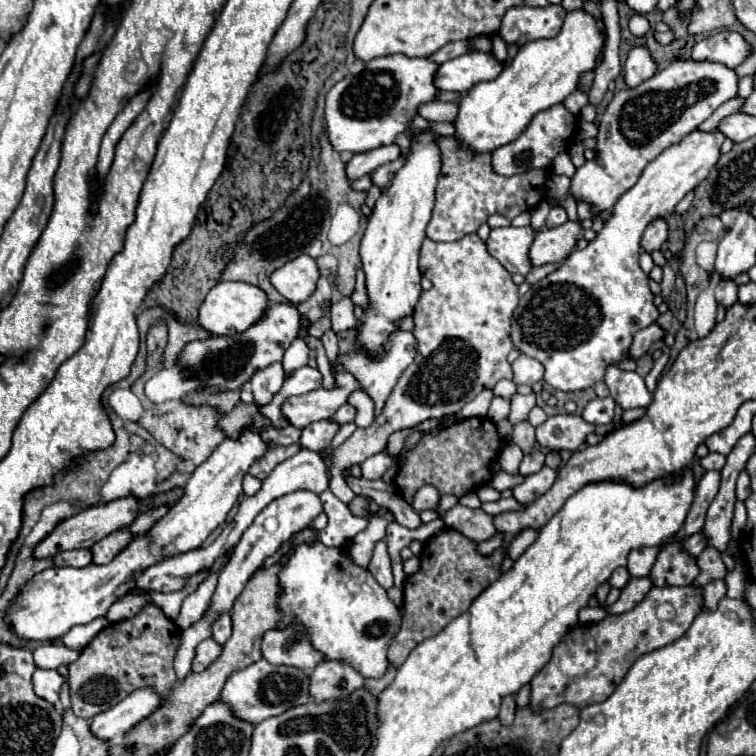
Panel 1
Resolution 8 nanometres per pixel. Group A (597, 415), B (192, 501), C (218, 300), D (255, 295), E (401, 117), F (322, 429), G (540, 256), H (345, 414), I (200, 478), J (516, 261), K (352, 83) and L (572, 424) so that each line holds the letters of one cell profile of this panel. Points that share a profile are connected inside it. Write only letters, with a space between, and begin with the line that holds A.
A
B I
C D
E K
F
G
H
J
L

